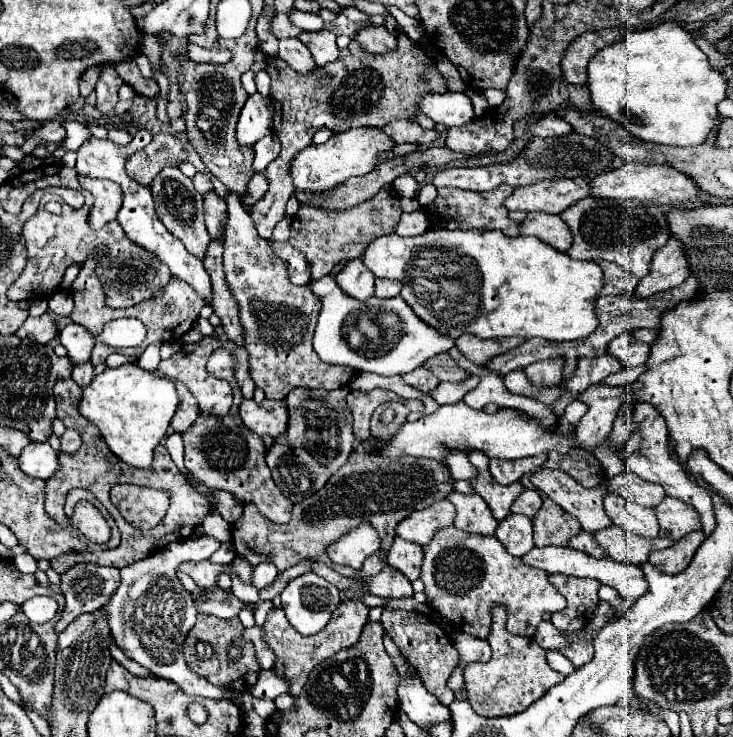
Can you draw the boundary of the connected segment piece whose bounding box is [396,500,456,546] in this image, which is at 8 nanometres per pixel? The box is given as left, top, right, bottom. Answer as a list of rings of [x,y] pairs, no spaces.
[[[442,500],[442,502],[434,502],[432,506],[410,514],[408,518],[402,520],[402,524],[398,524],[396,534],[408,542],[416,542],[416,544],[428,544],[434,534],[440,528],[452,526],[454,522],[454,504],[450,504],[450,500]]]

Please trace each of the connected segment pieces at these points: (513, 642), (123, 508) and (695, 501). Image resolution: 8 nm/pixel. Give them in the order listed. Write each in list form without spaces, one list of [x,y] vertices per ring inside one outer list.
[[[502,608],[492,610],[492,624],[490,624],[490,636],[486,638],[492,646],[492,658],[484,664],[470,664],[464,670],[464,680],[470,696],[470,704],[476,714],[480,716],[508,716],[518,714],[526,710],[532,702],[542,698],[552,686],[560,684],[564,676],[560,672],[554,672],[544,656],[544,648],[536,644],[534,638],[528,638],[526,648],[526,636],[514,636],[506,632],[506,616],[502,616]]]
[[[116,484],[110,492],[112,504],[134,528],[154,528],[168,510],[168,496],[162,490],[131,484]]]
[[[640,402],[636,406],[636,412],[634,412],[634,420],[638,424],[638,432],[632,434],[626,442],[626,448],[624,448],[624,462],[626,462],[626,468],[632,470],[634,474],[638,474],[640,478],[644,480],[650,480],[650,482],[656,482],[656,484],[662,484],[666,488],[666,494],[672,496],[672,498],[678,498],[678,500],[684,500],[686,504],[694,506],[702,518],[702,526],[704,526],[704,534],[710,534],[716,526],[716,520],[714,520],[714,508],[712,508],[712,496],[710,496],[710,490],[704,488],[704,486],[698,486],[694,480],[690,480],[690,476],[686,476],[684,472],[684,466],[672,458],[670,454],[670,446],[668,446],[668,430],[666,430],[666,422],[662,420],[662,416],[646,402]]]

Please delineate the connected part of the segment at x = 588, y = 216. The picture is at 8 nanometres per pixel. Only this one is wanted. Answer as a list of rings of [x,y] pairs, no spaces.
[[[588,196],[570,206],[560,216],[570,226],[574,236],[572,248],[566,252],[568,256],[578,260],[616,262],[638,278],[644,278],[650,272],[654,252],[662,248],[670,238],[664,210],[656,204],[638,204],[628,200],[594,200],[592,196]]]

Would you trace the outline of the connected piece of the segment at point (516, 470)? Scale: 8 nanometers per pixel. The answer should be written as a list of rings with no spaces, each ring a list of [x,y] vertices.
[[[528,456],[526,460],[490,460],[490,474],[494,480],[502,486],[508,486],[512,482],[518,482],[522,474],[534,472],[544,464],[548,456]]]

